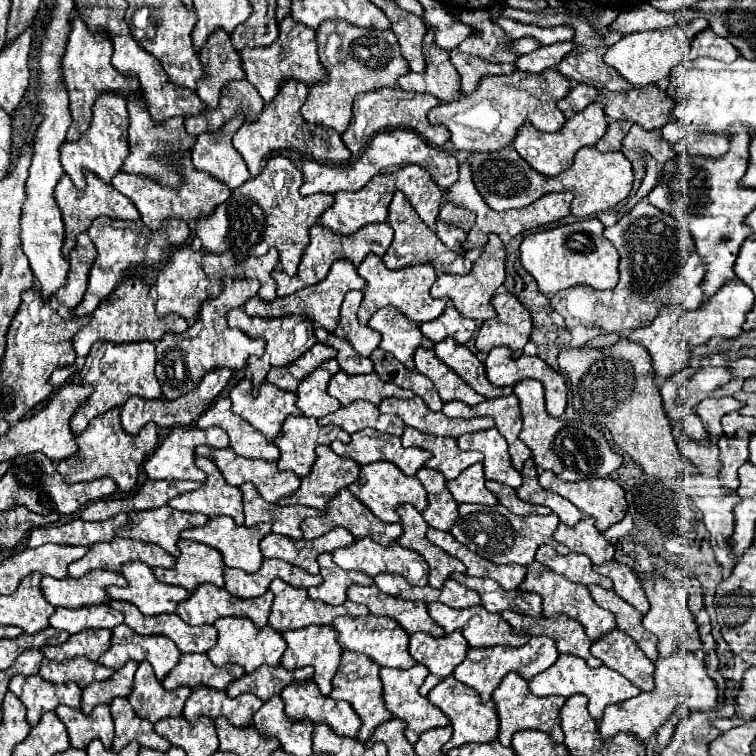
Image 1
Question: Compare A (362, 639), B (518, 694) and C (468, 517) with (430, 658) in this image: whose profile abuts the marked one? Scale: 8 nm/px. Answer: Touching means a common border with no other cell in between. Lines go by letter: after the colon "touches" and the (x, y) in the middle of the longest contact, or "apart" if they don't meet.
A: touches (408, 650)
B: apart
C: apart

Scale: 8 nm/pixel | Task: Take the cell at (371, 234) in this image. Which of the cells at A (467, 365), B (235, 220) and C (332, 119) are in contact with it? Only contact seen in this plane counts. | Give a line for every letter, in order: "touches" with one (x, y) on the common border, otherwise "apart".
A: apart
B: touches (301, 257)
C: apart

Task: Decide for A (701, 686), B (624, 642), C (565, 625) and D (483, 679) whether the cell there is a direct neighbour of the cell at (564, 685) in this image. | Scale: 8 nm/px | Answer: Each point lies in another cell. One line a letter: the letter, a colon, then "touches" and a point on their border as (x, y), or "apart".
A: touches (616, 704)
B: touches (623, 676)
C: touches (582, 659)
D: touches (545, 669)

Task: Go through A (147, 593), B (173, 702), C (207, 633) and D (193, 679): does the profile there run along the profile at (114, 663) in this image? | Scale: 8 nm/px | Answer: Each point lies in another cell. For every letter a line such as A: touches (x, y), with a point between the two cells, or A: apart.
A: apart
B: touches (152, 669)
C: touches (154, 635)
D: touches (172, 669)

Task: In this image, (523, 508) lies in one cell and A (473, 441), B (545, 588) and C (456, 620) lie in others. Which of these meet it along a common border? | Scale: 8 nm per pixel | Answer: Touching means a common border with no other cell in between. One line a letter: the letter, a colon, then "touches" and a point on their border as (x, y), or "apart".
A: touches (501, 483)
B: apart
C: apart

